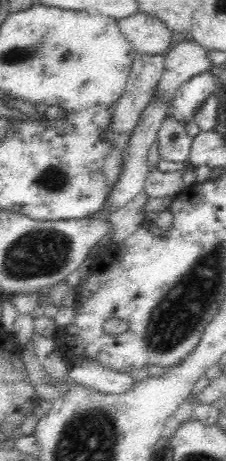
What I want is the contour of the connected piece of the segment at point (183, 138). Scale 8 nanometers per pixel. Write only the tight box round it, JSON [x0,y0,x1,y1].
[157,114,193,164]

